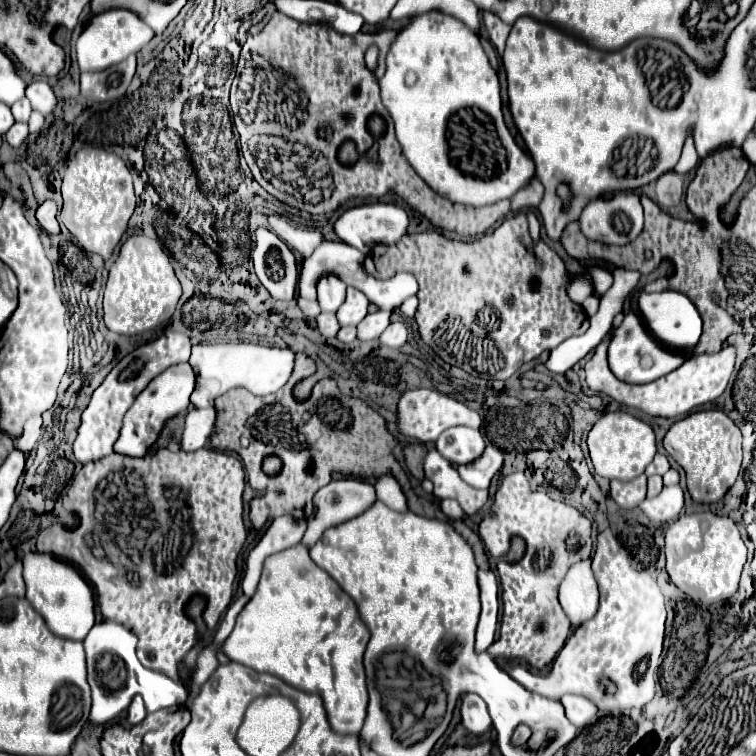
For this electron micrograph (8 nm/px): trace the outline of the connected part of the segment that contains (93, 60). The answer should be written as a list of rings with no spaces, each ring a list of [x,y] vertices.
[[[109,9],[91,19],[85,31],[77,39],[77,61],[81,71],[105,71],[111,65],[121,63],[133,53],[139,53],[153,39],[151,27],[147,27],[133,11]]]

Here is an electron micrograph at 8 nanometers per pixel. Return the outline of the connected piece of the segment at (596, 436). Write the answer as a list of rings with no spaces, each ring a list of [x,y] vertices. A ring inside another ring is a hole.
[[[625,411],[605,413],[589,431],[587,445],[589,445],[589,455],[591,455],[595,471],[607,479],[631,481],[631,479],[639,477],[655,457],[653,429],[647,423],[643,423],[641,419],[635,419],[633,415],[629,415]]]

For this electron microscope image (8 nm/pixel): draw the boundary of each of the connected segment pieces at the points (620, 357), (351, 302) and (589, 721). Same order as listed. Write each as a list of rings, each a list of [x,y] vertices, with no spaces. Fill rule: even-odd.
[[[631,311],[625,315],[623,323],[615,329],[613,337],[611,337],[611,349],[609,349],[609,369],[613,371],[613,375],[625,383],[649,383],[655,381],[659,377],[663,377],[665,373],[671,373],[673,369],[677,369],[687,355],[683,357],[683,353],[671,351],[667,347],[663,347],[653,335],[649,335],[645,331],[645,327],[641,325],[641,319]]]
[[[347,287],[347,299],[337,311],[337,319],[341,325],[359,325],[367,315],[369,299],[355,287]]]
[[[563,695],[561,705],[565,707],[569,721],[579,729],[587,729],[587,727],[595,725],[599,719],[595,703],[587,701],[583,695]]]

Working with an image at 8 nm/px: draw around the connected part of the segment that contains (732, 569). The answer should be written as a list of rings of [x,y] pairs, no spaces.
[[[711,511],[679,517],[665,533],[665,553],[667,553],[667,573],[671,581],[696,605],[725,602],[733,597],[738,590],[741,569],[747,561],[747,547],[739,535],[737,525],[729,517],[719,517]]]

